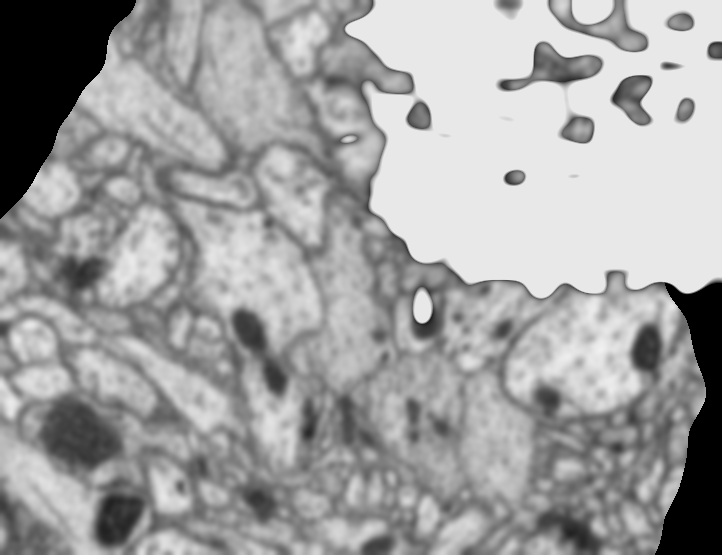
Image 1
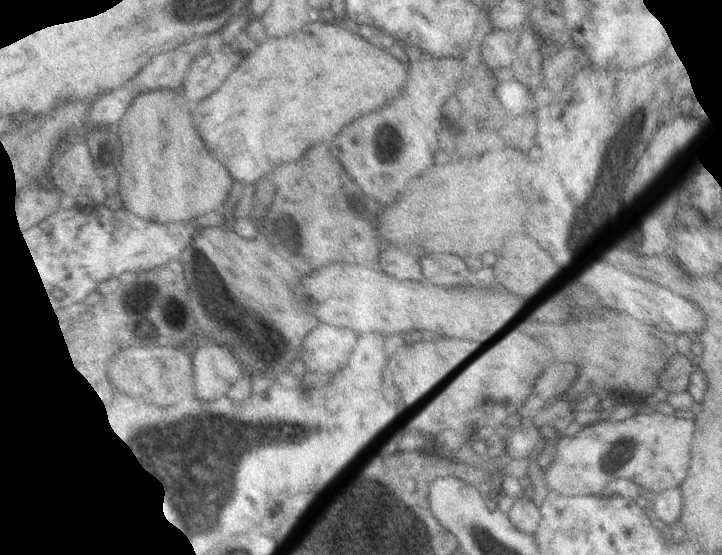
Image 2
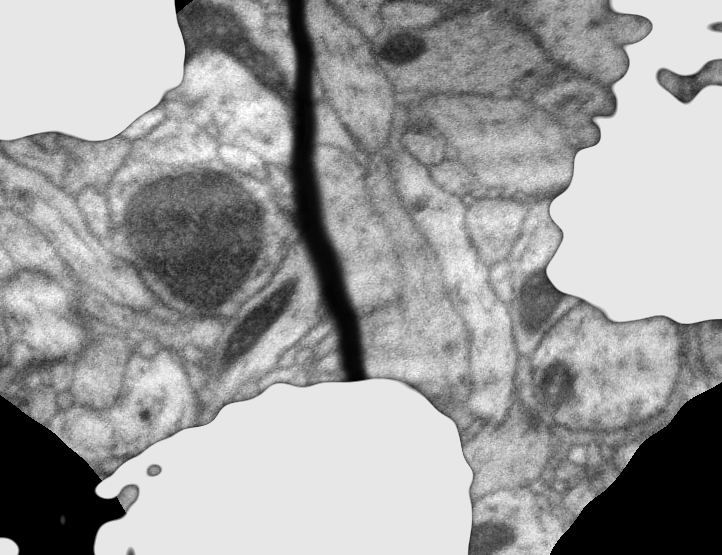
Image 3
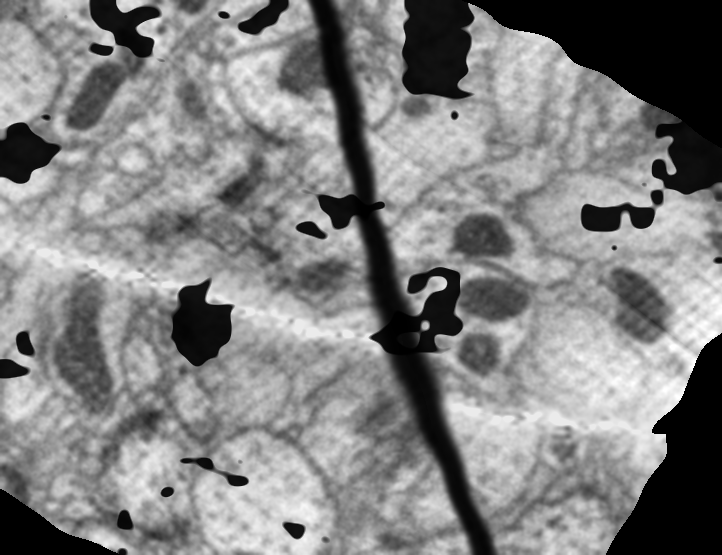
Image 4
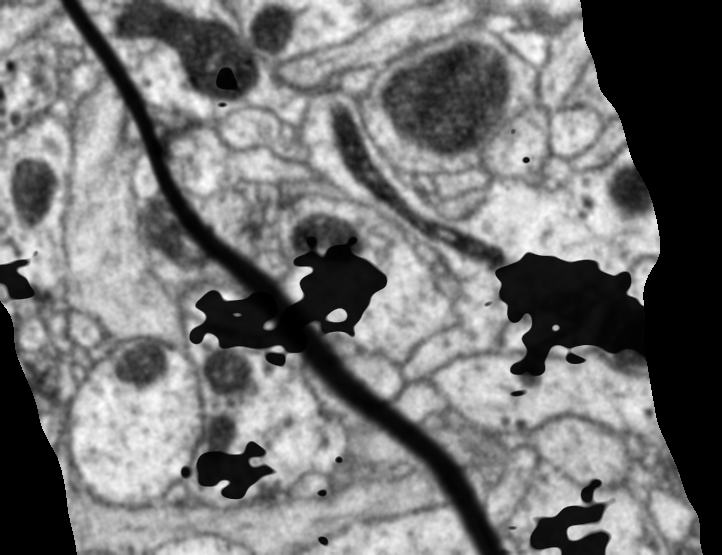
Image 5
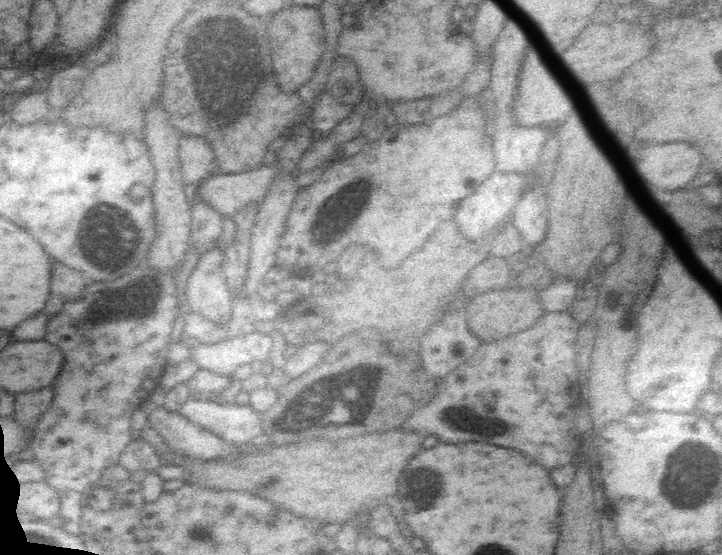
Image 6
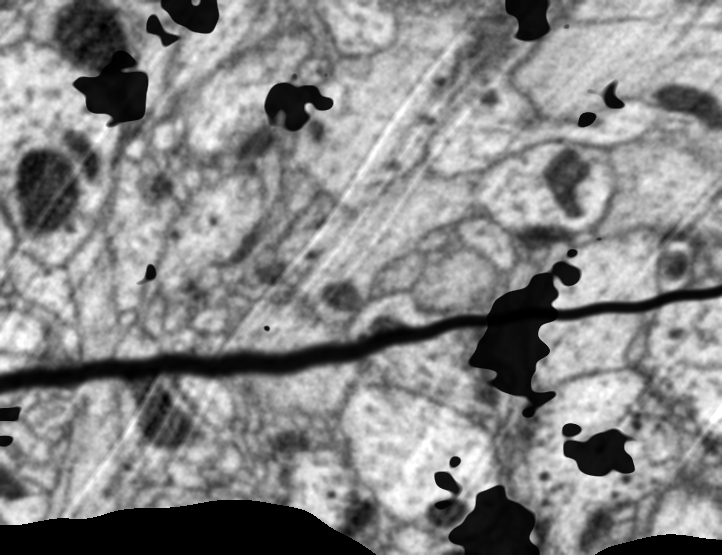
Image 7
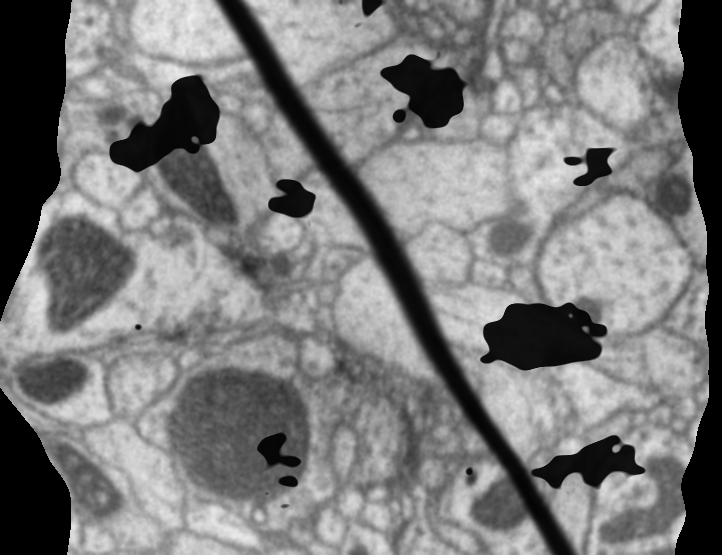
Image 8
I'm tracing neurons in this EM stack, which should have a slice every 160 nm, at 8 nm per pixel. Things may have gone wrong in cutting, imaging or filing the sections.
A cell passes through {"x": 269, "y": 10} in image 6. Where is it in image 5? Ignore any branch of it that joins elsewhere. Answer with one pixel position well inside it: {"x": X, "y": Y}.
{"x": 571, "y": 49}

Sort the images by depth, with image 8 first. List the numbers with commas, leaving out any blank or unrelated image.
8, 2, 3, 5, 6, 1, 7, 4

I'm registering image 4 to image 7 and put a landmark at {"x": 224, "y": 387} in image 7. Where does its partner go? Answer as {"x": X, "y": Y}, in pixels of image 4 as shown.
{"x": 147, "y": 362}

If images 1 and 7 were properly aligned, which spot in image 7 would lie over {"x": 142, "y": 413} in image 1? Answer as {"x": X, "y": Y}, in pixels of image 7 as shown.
{"x": 202, "y": 45}

